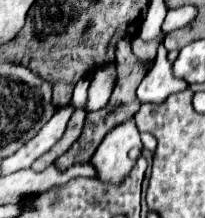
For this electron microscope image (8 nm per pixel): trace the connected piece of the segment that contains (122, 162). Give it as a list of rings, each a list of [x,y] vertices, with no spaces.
[[[128,120],[106,134],[90,162],[94,164],[98,178],[102,182],[118,184],[124,178],[124,174],[132,170],[140,154],[142,154],[140,132],[136,130],[134,120]]]

